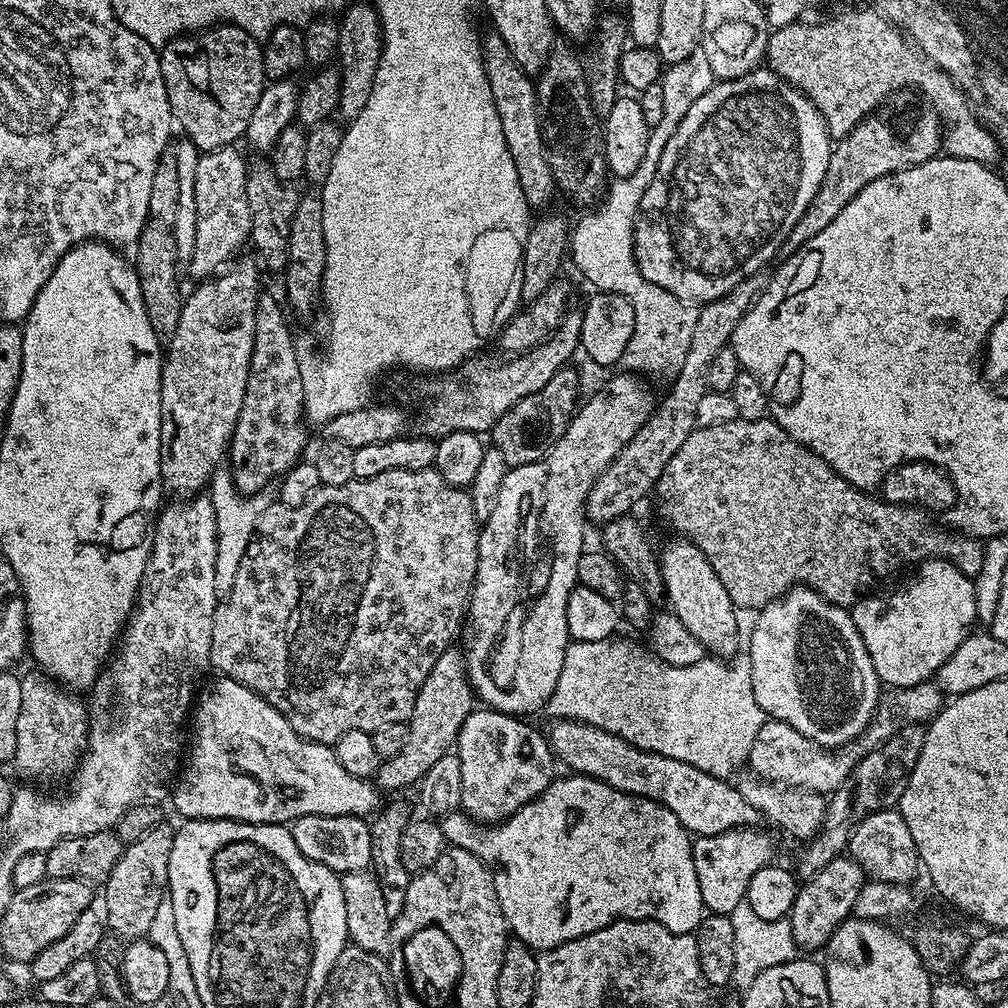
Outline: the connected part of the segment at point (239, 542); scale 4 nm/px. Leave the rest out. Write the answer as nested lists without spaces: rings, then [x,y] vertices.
[[[221,466],[212,475],[210,495],[214,506],[214,518],[218,526],[218,555],[214,558],[214,590],[217,597],[227,596],[230,586],[234,586],[234,577],[238,575],[238,566],[242,566],[242,554],[246,554],[246,546],[250,546],[252,536],[256,532],[256,523],[262,514],[274,503],[267,491],[256,492],[252,496],[236,491],[232,484],[232,474],[227,467]]]

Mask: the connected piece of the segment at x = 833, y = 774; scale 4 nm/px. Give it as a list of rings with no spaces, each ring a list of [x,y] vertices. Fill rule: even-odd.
[[[932,682],[918,684],[915,688],[905,688],[903,691],[896,690],[891,695],[889,700],[887,697],[877,707],[876,715],[869,722],[868,729],[851,744],[846,744],[842,748],[831,750],[823,748],[810,738],[798,734],[794,726],[781,720],[765,719],[762,730],[758,730],[758,736],[754,738],[754,746],[750,746],[747,767],[752,767],[749,769],[761,780],[783,782],[789,788],[801,788],[811,792],[834,793],[838,790],[838,786],[842,786],[842,782],[846,782],[850,770],[854,770],[860,759],[882,742],[886,742],[886,738],[893,736],[901,724],[905,721],[909,724],[930,722],[946,703],[945,693]]]

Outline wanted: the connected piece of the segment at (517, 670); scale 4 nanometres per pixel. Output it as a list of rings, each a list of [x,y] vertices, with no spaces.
[[[623,374],[624,376],[612,376],[588,401],[577,407],[568,428],[545,451],[541,460],[530,462],[526,466],[509,468],[506,478],[502,482],[502,490],[498,490],[498,503],[494,505],[494,514],[483,521],[480,530],[480,541],[478,542],[478,566],[476,567],[476,580],[472,583],[472,595],[468,598],[466,609],[466,623],[462,628],[462,651],[464,654],[464,669],[468,671],[468,681],[473,693],[478,697],[481,705],[492,708],[495,712],[504,712],[508,716],[527,717],[527,712],[536,712],[547,705],[548,700],[554,694],[554,686],[558,686],[558,674],[562,674],[562,662],[566,658],[566,650],[570,643],[568,627],[566,626],[566,602],[572,589],[577,587],[578,581],[576,571],[578,570],[578,558],[586,551],[584,544],[584,526],[586,519],[584,503],[591,487],[596,483],[597,478],[602,475],[612,459],[626,446],[641,426],[648,421],[654,407],[653,401],[648,401],[648,388],[640,384],[641,377],[636,374]]]

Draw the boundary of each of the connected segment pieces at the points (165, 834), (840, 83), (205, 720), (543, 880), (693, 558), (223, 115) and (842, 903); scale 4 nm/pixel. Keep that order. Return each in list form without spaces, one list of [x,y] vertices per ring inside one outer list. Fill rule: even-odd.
[[[168,822],[154,826],[154,830],[146,830],[142,838],[125,847],[114,870],[110,870],[108,879],[103,881],[102,912],[106,917],[107,927],[124,942],[139,940],[148,935],[150,921],[158,911],[158,902],[162,902],[162,898],[168,891],[170,850],[174,850],[175,837],[173,825],[168,825]]]
[[[875,7],[848,8],[837,16],[828,16],[825,20],[816,20],[813,24],[793,22],[769,31],[766,66],[775,72],[785,84],[796,88],[812,105],[820,111],[824,125],[828,128],[829,137],[839,138],[850,134],[854,126],[858,126],[875,108],[880,107],[889,97],[897,92],[916,86],[923,76],[932,76],[932,96],[930,103],[940,119],[942,129],[942,148],[945,153],[954,158],[962,158],[979,164],[995,165],[995,160],[1002,156],[1000,144],[988,125],[972,109],[967,100],[965,89],[959,88],[940,68],[935,68],[930,61],[910,43],[909,37],[887,16],[881,14]]]
[[[216,679],[220,680],[199,693],[190,716],[186,763],[170,796],[173,806],[181,812],[181,817],[190,820],[242,820],[246,824],[287,825],[310,814],[368,818],[381,807],[382,796],[375,783],[349,774],[342,762],[338,762],[335,747],[303,740],[290,726],[290,722],[286,722],[284,715],[274,710],[274,706],[270,706],[270,702],[263,700],[258,693],[251,692],[233,680]]]
[[[564,775],[568,776],[562,777],[561,780],[560,777],[553,779],[552,785],[542,795],[528,804],[523,804],[513,816],[509,816],[507,820],[502,820],[498,824],[481,824],[479,820],[472,819],[463,810],[449,812],[439,821],[442,834],[448,839],[452,848],[461,848],[474,854],[488,867],[494,882],[494,890],[498,894],[498,906],[502,906],[502,914],[508,923],[509,933],[515,939],[526,942],[526,946],[530,946],[533,950],[557,948],[574,938],[582,938],[586,934],[602,930],[613,920],[653,920],[666,926],[666,930],[674,934],[695,933],[696,927],[704,921],[706,909],[702,902],[702,890],[698,890],[698,874],[694,874],[693,837],[684,829],[682,822],[678,822],[678,818],[674,818],[674,814],[670,814],[670,810],[666,810],[664,804],[623,792],[592,776]]]
[[[672,538],[668,545],[658,552],[662,582],[664,583],[664,596],[668,600],[667,607],[673,616],[678,617],[682,626],[698,638],[705,653],[716,658],[731,658],[737,655],[742,640],[736,637],[736,615],[738,609],[733,604],[730,594],[726,594],[726,586],[722,586],[722,578],[714,574],[714,566],[706,562],[702,554],[691,540]]]
[[[218,24],[195,34],[176,37],[159,49],[159,54],[162,78],[172,107],[172,119],[178,125],[179,131],[181,128],[184,131],[181,133],[201,153],[235,145],[236,139],[239,141],[243,137],[250,122],[250,114],[254,114],[254,106],[258,106],[258,98],[262,98],[266,83],[261,41],[233,24]]]
[[[847,855],[834,857],[827,866],[818,870],[818,874],[814,874],[814,878],[803,881],[794,898],[792,911],[786,917],[797,949],[804,951],[805,948],[808,954],[812,954],[815,948],[823,949],[840,923],[852,916],[852,908],[858,902],[858,894],[864,889],[865,883],[862,866]]]

